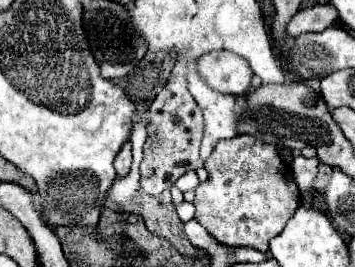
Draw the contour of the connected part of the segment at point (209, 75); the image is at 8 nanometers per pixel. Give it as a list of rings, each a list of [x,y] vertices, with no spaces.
[[[228,50],[208,52],[200,56],[198,72],[210,88],[232,96],[246,94],[252,80],[252,70],[246,60]]]

